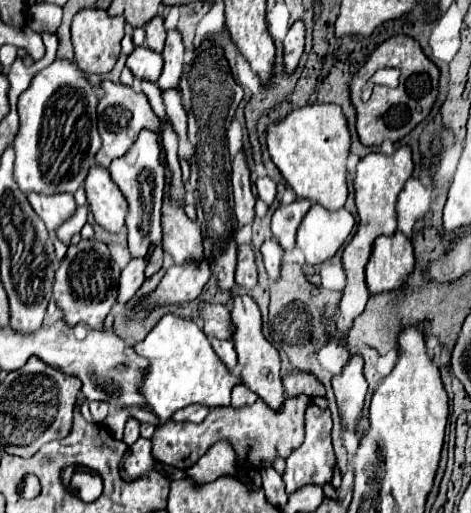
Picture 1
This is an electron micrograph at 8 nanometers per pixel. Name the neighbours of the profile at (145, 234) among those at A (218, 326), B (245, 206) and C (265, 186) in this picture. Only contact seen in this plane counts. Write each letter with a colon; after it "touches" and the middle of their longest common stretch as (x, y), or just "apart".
A: apart
B: apart
C: apart

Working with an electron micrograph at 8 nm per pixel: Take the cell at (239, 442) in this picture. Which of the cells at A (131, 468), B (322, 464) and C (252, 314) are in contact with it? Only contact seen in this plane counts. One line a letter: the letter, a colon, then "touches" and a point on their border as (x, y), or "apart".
A: touches (151, 451)
B: touches (303, 431)
C: touches (272, 409)

